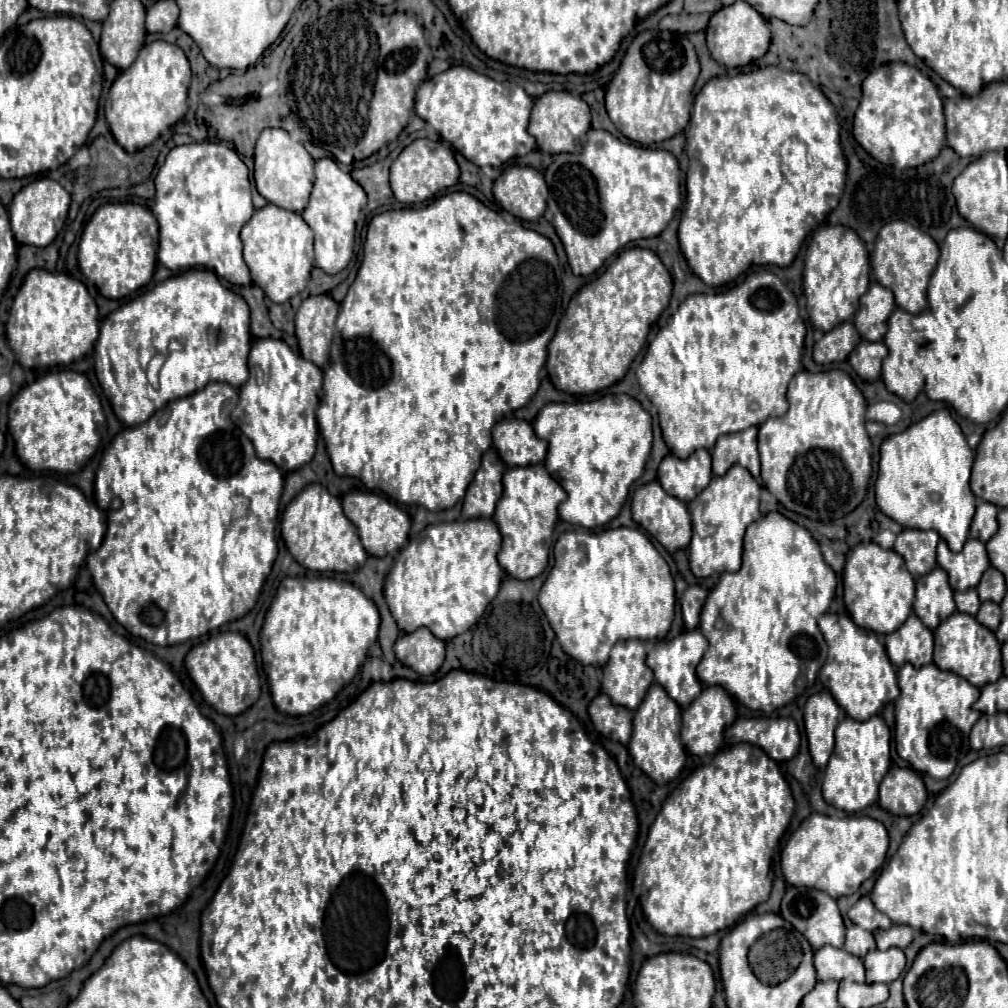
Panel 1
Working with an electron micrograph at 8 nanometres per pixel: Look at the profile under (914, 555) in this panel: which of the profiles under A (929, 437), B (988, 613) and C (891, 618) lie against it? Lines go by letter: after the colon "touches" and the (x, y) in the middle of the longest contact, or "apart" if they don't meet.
A: touches (924, 529)
B: apart
C: touches (904, 561)

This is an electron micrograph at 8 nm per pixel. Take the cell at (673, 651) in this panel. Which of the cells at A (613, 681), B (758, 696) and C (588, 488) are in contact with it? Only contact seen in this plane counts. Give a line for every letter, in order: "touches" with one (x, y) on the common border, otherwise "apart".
A: touches (648, 665)
B: touches (702, 656)
C: apart

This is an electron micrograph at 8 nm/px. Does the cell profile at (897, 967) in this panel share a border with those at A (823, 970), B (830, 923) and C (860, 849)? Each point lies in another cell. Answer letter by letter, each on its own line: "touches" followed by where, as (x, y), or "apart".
A: touches (864, 969)
B: apart
C: apart

